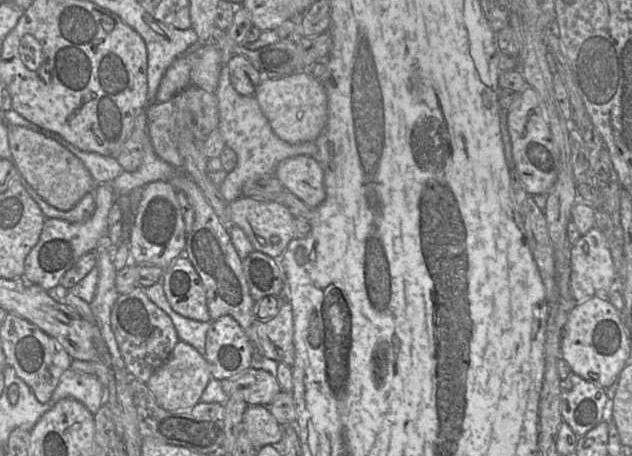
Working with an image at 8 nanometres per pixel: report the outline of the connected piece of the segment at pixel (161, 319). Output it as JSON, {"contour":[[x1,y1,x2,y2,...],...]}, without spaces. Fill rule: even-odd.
{"contour":[[141,286,119,295,111,312,111,328,126,371,144,383,165,363,180,340,171,318,148,298]]}

